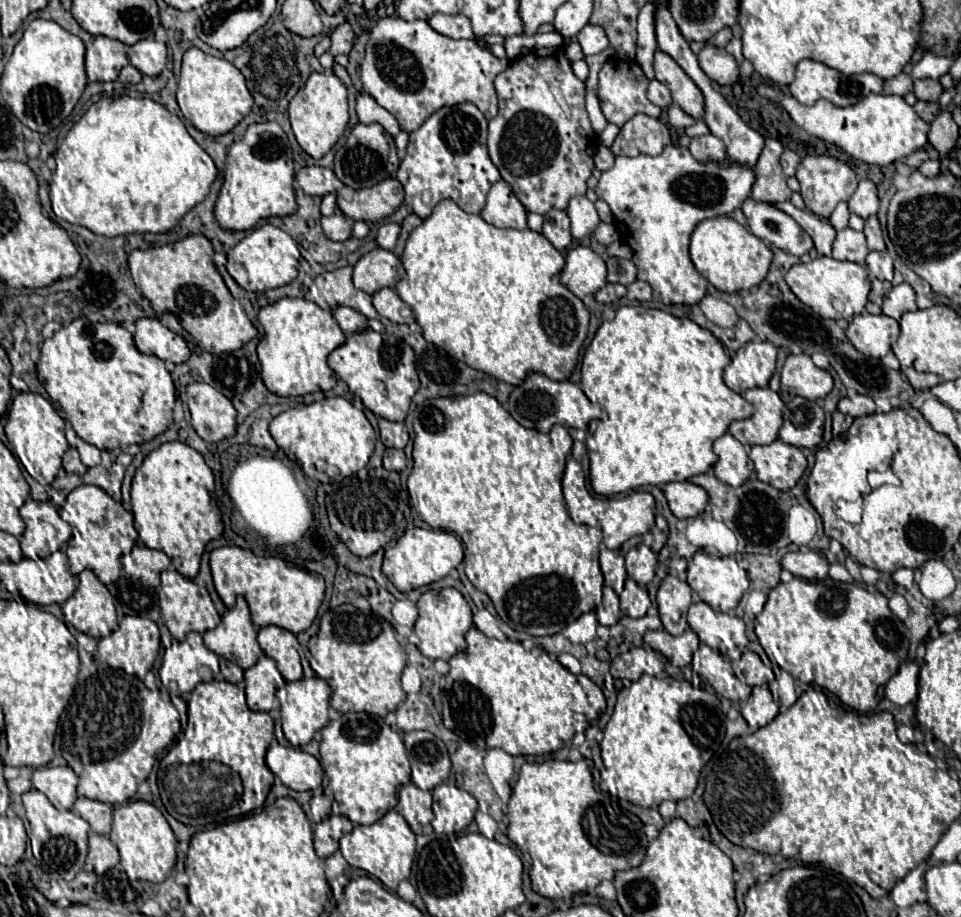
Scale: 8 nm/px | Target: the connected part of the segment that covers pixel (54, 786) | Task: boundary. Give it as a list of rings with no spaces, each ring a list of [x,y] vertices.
[[[67,762],[64,766],[49,766],[33,770],[33,788],[49,796],[57,808],[71,810],[77,794],[77,774],[69,768]]]

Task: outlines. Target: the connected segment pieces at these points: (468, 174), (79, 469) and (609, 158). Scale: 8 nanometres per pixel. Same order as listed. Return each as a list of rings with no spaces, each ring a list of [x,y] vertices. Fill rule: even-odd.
[[[457,104],[457,106],[445,106],[431,114],[425,124],[411,132],[409,146],[407,146],[407,156],[401,160],[399,170],[397,170],[397,180],[401,182],[405,190],[405,204],[417,214],[419,218],[427,218],[433,210],[433,206],[441,200],[453,200],[461,210],[467,214],[479,214],[481,208],[485,206],[485,196],[489,188],[501,180],[499,170],[491,162],[487,154],[487,120],[479,112],[475,104]]]
[[[69,448],[63,456],[63,468],[65,472],[75,472],[75,474],[83,474],[87,470],[87,466],[79,460],[79,454],[75,448]]]
[[[599,146],[597,154],[595,154],[595,168],[597,170],[609,170],[613,166],[613,152],[607,148],[607,146]]]

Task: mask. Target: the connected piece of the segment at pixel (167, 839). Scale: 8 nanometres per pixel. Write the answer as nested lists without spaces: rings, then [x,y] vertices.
[[[133,800],[123,806],[117,806],[113,812],[113,828],[109,838],[117,846],[120,855],[116,867],[123,870],[131,880],[163,882],[175,866],[175,834],[167,824],[165,816],[149,802]]]

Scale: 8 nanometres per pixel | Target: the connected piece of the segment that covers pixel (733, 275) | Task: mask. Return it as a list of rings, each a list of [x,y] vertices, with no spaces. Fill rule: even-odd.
[[[717,216],[699,222],[691,234],[689,252],[695,268],[721,292],[751,290],[753,286],[761,284],[773,260],[771,248],[729,216]]]

